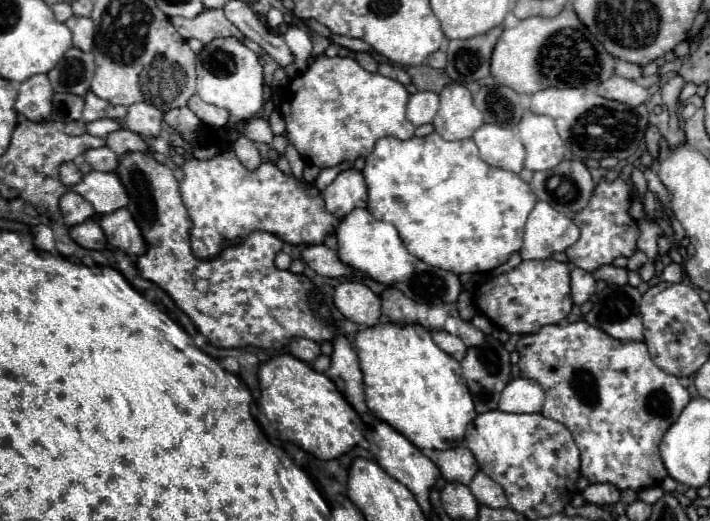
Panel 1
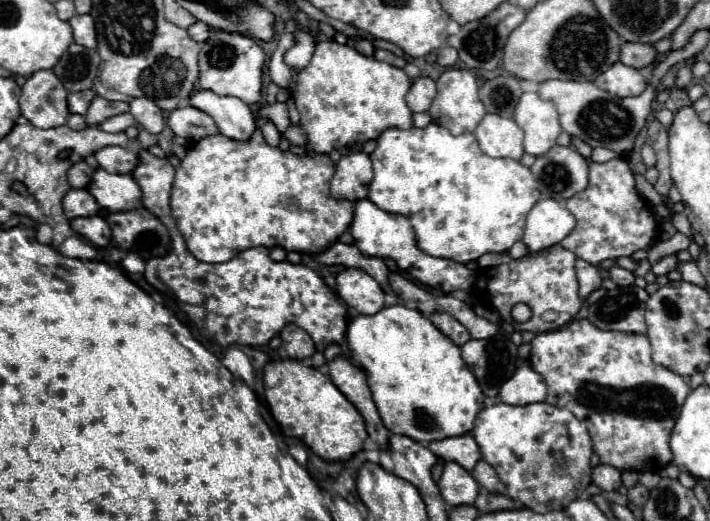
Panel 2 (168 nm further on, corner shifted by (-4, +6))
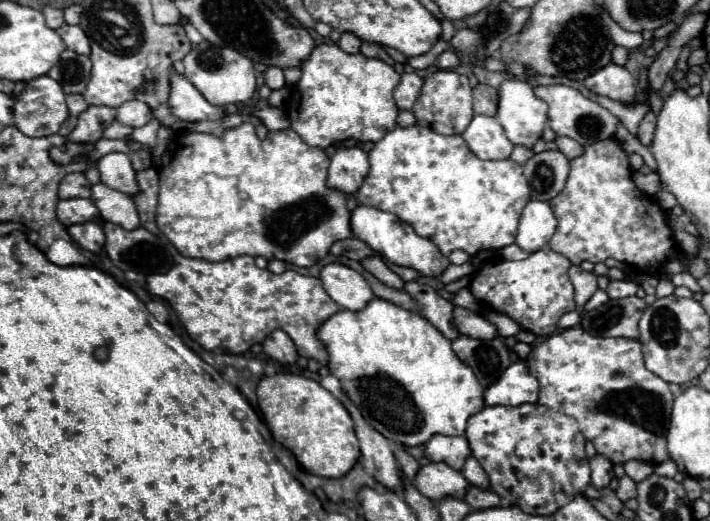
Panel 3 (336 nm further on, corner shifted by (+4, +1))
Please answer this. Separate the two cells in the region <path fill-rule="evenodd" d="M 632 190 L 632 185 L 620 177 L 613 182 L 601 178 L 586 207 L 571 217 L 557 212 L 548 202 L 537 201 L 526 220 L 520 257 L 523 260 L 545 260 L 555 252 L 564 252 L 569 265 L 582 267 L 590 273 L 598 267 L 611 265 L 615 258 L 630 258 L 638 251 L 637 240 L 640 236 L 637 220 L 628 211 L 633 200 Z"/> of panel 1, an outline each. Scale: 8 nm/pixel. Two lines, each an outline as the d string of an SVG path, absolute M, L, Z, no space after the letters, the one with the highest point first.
M605 177L597 182L586 207L571 215L572 222L580 230L580 238L572 247L564 250L569 265L582 267L584 271L594 273L598 267L611 265L615 258L630 258L638 251L640 228L637 220L634 220L628 211L633 200L632 190L632 185L620 177L613 182L609 182Z
M537 201L526 220L523 246L519 250L520 257L523 260L545 260L551 258L551 254L555 252L564 252L566 248L572 247L578 238L580 238L580 230L572 222L571 217L557 212L548 202Z

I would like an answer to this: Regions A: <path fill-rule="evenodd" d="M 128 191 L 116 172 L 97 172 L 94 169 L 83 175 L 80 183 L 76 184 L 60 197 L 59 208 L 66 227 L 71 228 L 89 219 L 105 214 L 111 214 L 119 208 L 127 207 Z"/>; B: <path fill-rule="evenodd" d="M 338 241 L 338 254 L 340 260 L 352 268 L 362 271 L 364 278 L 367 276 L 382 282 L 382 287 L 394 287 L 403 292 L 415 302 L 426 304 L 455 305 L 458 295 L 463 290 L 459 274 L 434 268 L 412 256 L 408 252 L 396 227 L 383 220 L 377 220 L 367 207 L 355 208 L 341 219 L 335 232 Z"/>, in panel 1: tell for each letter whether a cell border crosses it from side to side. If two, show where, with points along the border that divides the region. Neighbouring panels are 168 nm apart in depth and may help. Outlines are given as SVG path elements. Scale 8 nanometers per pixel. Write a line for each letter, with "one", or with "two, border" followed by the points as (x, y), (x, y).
A: two, border (70, 189), (79, 193), (91, 205), (96, 215)
B: one

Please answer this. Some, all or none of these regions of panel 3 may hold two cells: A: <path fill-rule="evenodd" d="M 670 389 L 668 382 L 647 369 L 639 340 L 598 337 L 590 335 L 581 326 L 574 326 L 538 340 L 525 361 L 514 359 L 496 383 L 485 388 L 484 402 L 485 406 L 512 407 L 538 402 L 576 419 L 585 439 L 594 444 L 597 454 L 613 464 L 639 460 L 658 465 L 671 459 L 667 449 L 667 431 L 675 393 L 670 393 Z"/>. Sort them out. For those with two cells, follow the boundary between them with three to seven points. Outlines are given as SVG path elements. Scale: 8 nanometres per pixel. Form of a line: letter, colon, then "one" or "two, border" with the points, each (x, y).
A: two, border (525, 361), (527, 369), (538, 383), (537, 401)

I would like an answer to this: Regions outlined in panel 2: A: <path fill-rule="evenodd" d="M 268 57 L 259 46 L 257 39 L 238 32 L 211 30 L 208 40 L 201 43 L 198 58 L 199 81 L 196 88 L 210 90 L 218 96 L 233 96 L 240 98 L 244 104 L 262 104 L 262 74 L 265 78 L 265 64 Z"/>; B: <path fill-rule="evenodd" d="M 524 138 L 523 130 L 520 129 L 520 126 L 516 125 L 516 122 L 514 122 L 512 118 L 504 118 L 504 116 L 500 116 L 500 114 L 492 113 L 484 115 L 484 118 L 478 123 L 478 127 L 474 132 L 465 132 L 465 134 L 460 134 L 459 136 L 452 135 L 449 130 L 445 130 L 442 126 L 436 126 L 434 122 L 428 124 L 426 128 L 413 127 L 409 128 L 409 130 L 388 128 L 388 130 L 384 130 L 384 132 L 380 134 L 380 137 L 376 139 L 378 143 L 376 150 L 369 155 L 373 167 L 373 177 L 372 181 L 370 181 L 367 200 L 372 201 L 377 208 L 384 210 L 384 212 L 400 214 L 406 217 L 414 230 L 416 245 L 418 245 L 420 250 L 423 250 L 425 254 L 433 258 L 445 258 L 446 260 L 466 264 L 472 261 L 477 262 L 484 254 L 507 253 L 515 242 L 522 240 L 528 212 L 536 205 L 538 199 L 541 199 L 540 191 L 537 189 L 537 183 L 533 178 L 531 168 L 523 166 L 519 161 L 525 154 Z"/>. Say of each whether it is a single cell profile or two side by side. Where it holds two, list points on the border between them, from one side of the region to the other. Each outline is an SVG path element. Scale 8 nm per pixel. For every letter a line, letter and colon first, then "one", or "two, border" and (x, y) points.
A: one
B: two, border (474, 132), (479, 147), (485, 153), (495, 157), (511, 157), (518, 161)

